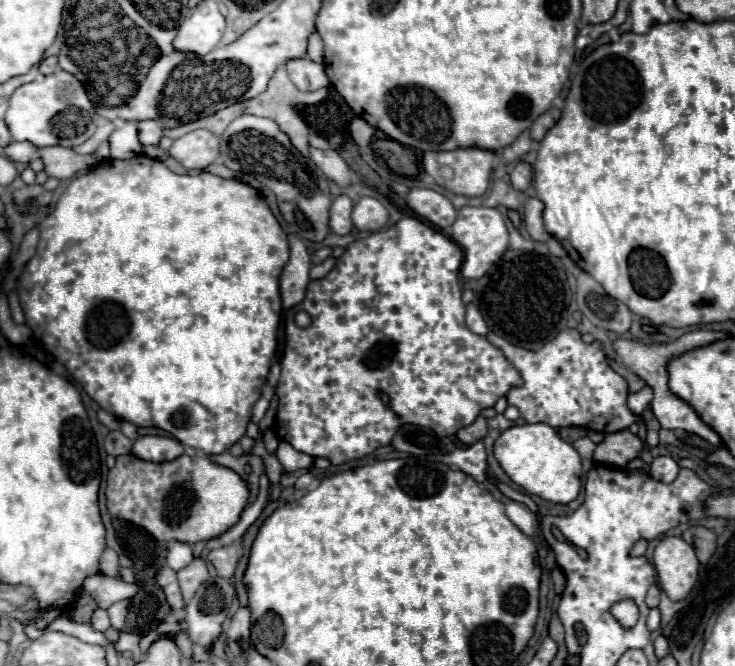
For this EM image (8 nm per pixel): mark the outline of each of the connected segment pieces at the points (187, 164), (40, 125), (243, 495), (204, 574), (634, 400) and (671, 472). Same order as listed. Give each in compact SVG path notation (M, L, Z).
M195 130L173 142L169 156L187 170L203 170L219 156L219 138L209 130Z
M57 70L45 76L41 82L23 84L9 98L5 112L5 124L15 142L31 142L37 148L45 146L65 146L75 148L83 144L93 132L95 124L91 122L95 108L83 88L83 84L65 70Z
M133 454L117 456L117 464L109 470L107 476L105 494L107 494L107 508L113 516L145 528L157 540L177 540L185 544L203 542L227 532L231 526L239 522L241 512L249 502L249 486L235 470L211 462L207 456L187 456L187 454L161 464L139 460Z
M195 558L189 566L185 566L183 570L177 572L177 578L179 578L179 588L183 594L183 600L189 602L191 596L195 596L199 584L203 584L203 580L209 578L209 572L207 572L205 562L201 558Z
M645 386L641 392L637 392L637 394L629 394L629 398L627 398L627 406L629 406L629 410L633 412L633 414L641 414L649 404L651 404L651 400L653 400L653 390L649 388L649 386Z
M659 456L653 460L649 476L659 482L673 482L679 474L679 466L671 456Z

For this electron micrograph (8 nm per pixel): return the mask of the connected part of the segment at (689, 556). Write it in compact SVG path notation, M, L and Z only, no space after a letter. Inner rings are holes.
M665 536L653 554L661 590L671 600L683 600L697 582L699 560L691 544L679 536Z

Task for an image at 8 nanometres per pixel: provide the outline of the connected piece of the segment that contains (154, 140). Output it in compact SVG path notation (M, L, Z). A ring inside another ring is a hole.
M143 120L137 124L137 132L143 146L155 146L163 136L163 126L157 120Z

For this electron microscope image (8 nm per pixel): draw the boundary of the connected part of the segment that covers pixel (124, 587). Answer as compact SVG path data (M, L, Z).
M91 576L85 580L85 590L93 596L93 600L99 604L99 608L107 610L113 602L125 600L135 596L135 592L139 592L139 582L121 582L109 576Z

